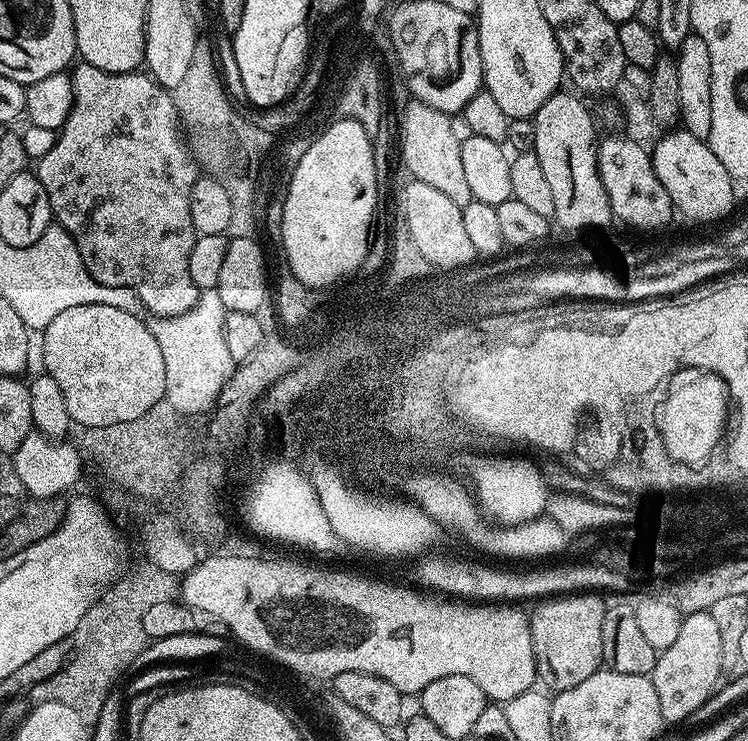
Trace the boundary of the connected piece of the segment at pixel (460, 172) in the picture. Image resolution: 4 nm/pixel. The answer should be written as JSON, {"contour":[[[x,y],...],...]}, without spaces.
{"contour":[[[412,100],[404,108],[404,117],[400,120],[400,156],[408,167],[408,176],[418,182],[426,182],[426,186],[434,186],[434,190],[446,194],[450,202],[454,202],[459,208],[464,208],[472,201],[470,185],[466,183],[466,170],[462,167],[462,150],[460,142],[461,133],[456,133],[452,125],[453,117],[442,110],[434,110],[434,106],[426,106],[420,100]]]}

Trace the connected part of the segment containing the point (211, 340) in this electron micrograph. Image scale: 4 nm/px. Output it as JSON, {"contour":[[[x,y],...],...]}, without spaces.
{"contour":[[[216,288],[203,289],[196,304],[184,314],[174,318],[151,317],[147,326],[158,342],[165,363],[167,390],[151,408],[168,408],[176,424],[185,424],[184,403],[196,394],[196,406],[207,411],[211,402],[218,402],[218,392],[234,373],[234,360],[230,357],[225,338],[225,314],[227,308],[222,304],[221,295]]]}

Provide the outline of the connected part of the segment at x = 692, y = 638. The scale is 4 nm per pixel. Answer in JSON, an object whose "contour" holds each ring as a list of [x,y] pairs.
{"contour":[[[711,611],[689,612],[683,617],[678,638],[670,642],[656,657],[651,682],[658,693],[658,706],[664,724],[691,721],[691,714],[710,698],[722,680],[723,640]]]}

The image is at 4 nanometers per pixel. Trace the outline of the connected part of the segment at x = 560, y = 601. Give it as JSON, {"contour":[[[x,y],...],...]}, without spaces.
{"contour":[[[554,595],[541,599],[535,605],[537,608],[531,609],[530,623],[536,659],[536,678],[549,693],[570,690],[570,686],[578,686],[578,682],[586,682],[590,674],[601,671],[604,664],[602,622],[606,604],[596,596],[599,595]]]}

